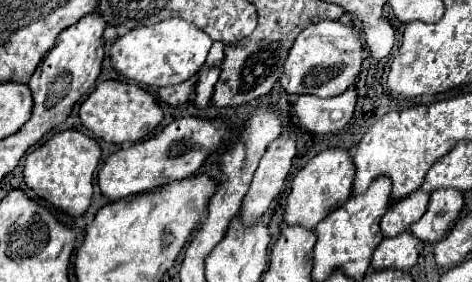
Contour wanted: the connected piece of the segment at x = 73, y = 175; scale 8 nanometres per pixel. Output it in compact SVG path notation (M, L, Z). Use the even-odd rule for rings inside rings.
M65 130L53 134L43 146L27 154L23 178L25 184L43 200L47 200L53 208L79 218L87 212L93 194L93 170L97 168L101 158L99 144L83 132Z

